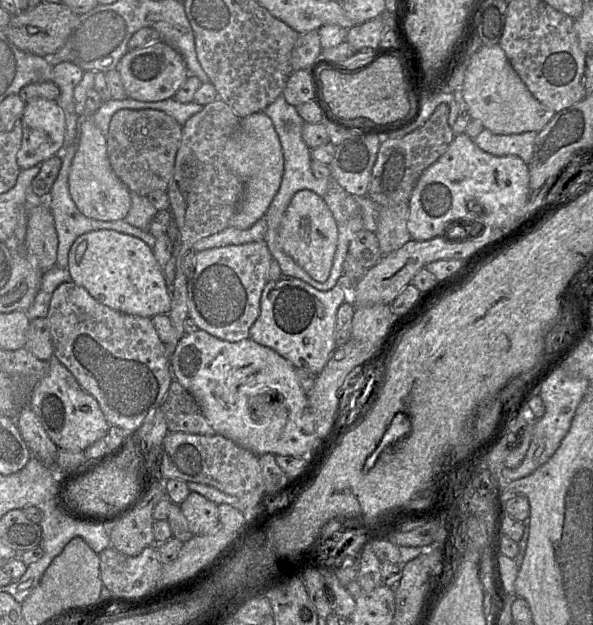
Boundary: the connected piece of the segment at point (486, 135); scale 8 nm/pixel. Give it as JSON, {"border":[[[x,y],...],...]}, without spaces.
{"border":[[[484,128],[472,141],[484,152],[494,156],[518,156],[528,165],[532,159],[537,134],[538,132],[531,131],[501,135]]]}

